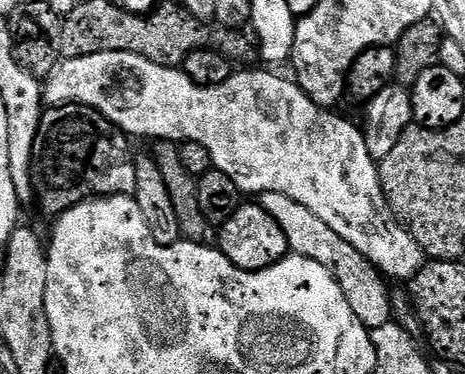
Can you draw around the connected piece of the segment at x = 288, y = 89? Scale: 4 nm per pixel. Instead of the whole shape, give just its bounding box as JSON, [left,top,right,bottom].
[44,52,424,282]

